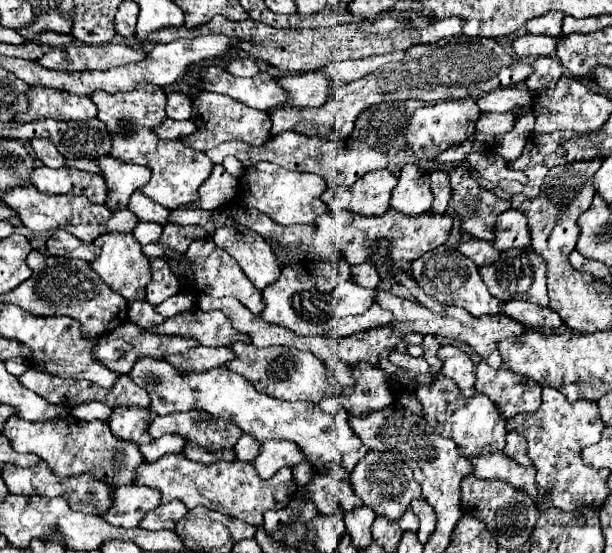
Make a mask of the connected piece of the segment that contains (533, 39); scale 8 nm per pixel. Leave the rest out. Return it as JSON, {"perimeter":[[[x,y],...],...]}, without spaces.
{"perimeter":[[[523,34],[513,40],[513,50],[517,56],[549,56],[555,54],[557,38]]]}

